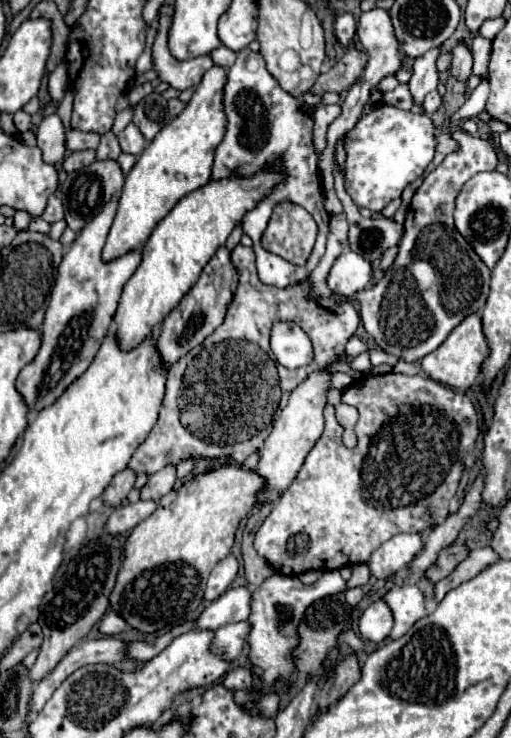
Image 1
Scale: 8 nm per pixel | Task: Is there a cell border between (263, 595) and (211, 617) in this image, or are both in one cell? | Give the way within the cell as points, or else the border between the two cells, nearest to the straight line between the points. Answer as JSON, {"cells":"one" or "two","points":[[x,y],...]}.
{"cells":"two","points":[[247,620],[249,613],[251,612],[250,602],[254,588]]}

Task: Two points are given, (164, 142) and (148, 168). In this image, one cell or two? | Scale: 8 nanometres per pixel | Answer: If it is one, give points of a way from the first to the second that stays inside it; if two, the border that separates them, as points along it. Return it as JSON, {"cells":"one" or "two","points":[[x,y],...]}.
{"cells":"one","points":[[153,155]]}

